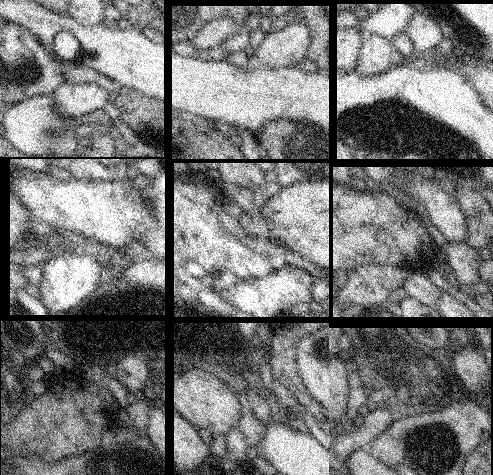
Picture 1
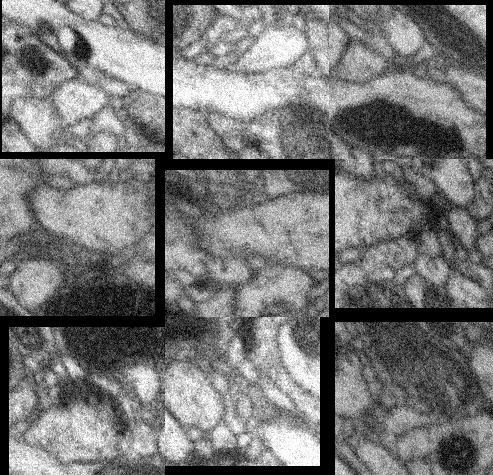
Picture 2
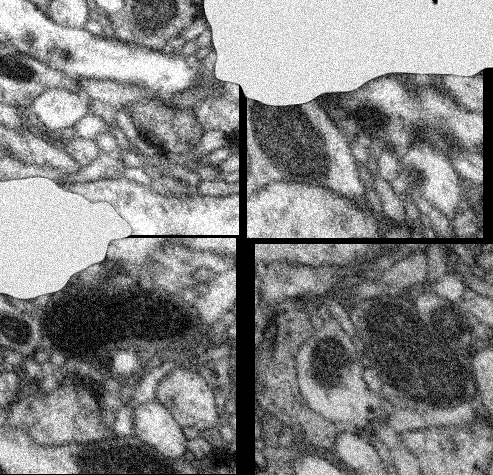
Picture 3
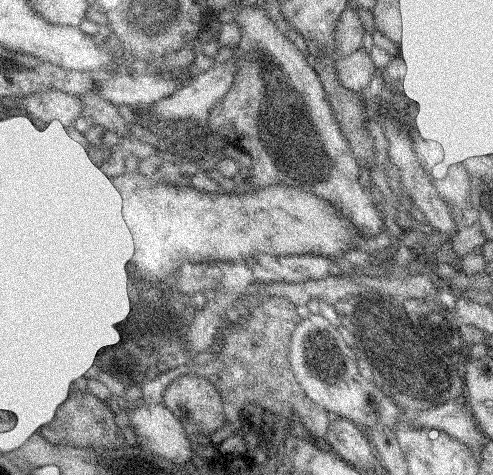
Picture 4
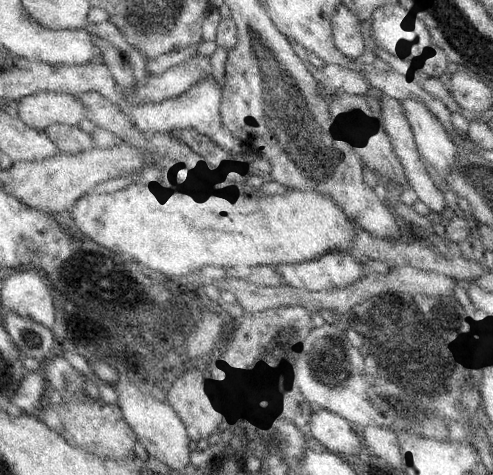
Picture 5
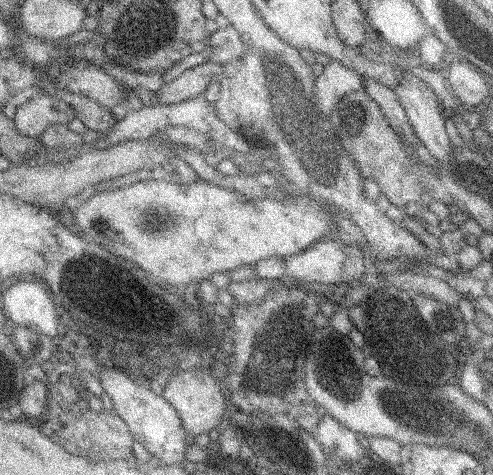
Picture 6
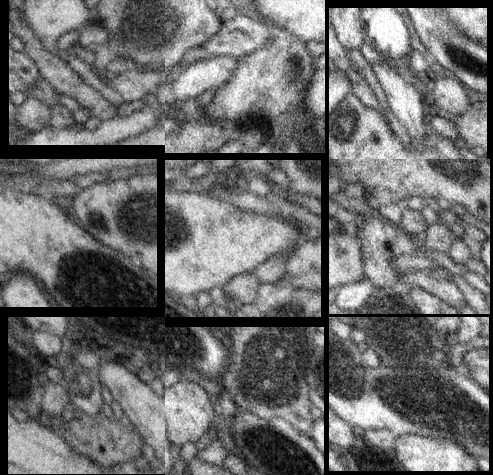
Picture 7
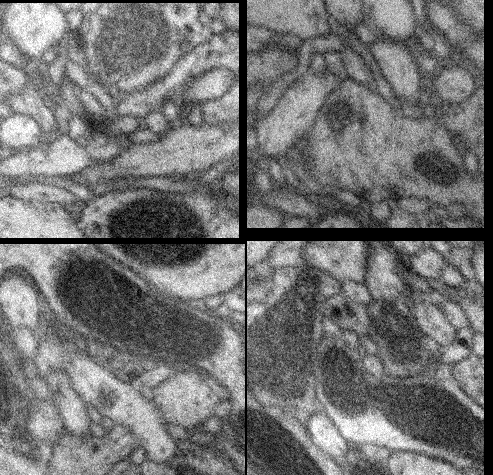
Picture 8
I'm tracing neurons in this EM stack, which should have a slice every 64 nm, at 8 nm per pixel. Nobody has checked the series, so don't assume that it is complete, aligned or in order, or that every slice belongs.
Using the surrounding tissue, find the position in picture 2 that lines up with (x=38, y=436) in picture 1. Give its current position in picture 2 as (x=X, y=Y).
(x=51, y=444)

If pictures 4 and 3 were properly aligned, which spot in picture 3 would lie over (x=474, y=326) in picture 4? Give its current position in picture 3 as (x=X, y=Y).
(x=488, y=323)

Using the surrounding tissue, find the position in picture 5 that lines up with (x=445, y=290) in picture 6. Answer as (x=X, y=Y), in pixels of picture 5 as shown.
(x=447, y=286)

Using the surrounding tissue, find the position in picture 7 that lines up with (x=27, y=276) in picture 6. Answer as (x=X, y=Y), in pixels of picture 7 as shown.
(x=22, y=266)

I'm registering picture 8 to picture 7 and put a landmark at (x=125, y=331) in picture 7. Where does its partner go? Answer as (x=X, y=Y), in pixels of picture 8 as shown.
(x=105, y=326)

